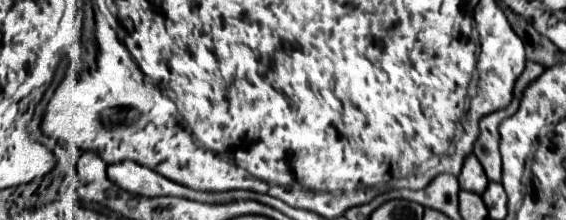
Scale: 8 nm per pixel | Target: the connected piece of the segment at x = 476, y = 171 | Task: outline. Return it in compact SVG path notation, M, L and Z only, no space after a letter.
M469 155L465 159L463 171L461 171L461 175L457 179L459 179L459 187L463 191L473 191L473 193L479 193L479 195L489 185L489 179L487 179L487 175L485 175L485 171L483 171L483 167L481 167L481 163L479 163L479 159L475 155Z

